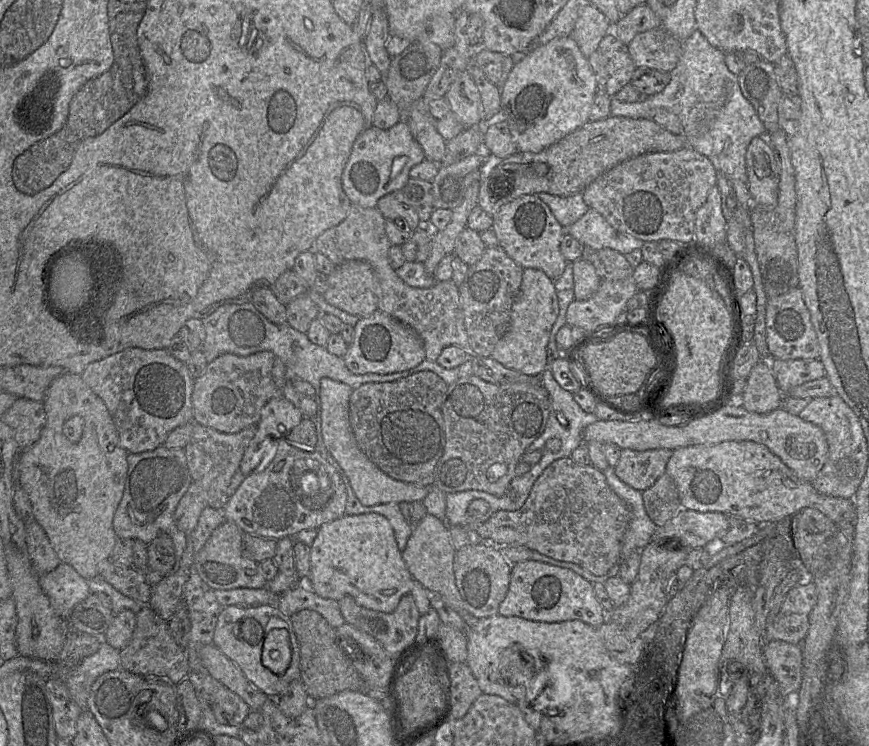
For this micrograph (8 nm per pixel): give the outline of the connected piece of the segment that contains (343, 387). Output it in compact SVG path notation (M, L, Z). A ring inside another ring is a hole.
M324 377L320 381L321 432L324 444L349 480L351 488L364 506L391 502L420 501L427 496L429 487L395 480L381 471L359 448L349 420L349 401L352 388L342 382Z

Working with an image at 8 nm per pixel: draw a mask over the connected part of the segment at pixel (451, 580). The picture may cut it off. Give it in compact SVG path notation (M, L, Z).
M427 513L418 523L413 524L412 533L401 554L412 578L420 582L430 593L439 593L448 605L462 617L467 627L470 628L480 618L474 617L465 609L456 586L453 569L456 551L451 542L449 527L446 521Z

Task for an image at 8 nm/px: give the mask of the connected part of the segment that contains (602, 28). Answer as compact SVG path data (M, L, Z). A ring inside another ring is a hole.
M583 2L571 33L583 55L588 58L609 31L613 27L608 18L590 2Z

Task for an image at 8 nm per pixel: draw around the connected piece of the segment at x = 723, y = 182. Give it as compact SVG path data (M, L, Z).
M695 30L682 41L682 54L677 66L670 72L671 80L663 91L641 102L623 102L612 97L610 113L613 116L634 119L652 119L672 134L683 135L686 145L706 156L717 170L717 186L721 193L722 213L726 222L733 217L727 206L727 197L734 191L731 180L749 183L746 152L751 140L766 133L754 107L743 96L738 76L730 72L725 53L713 47L705 36Z

